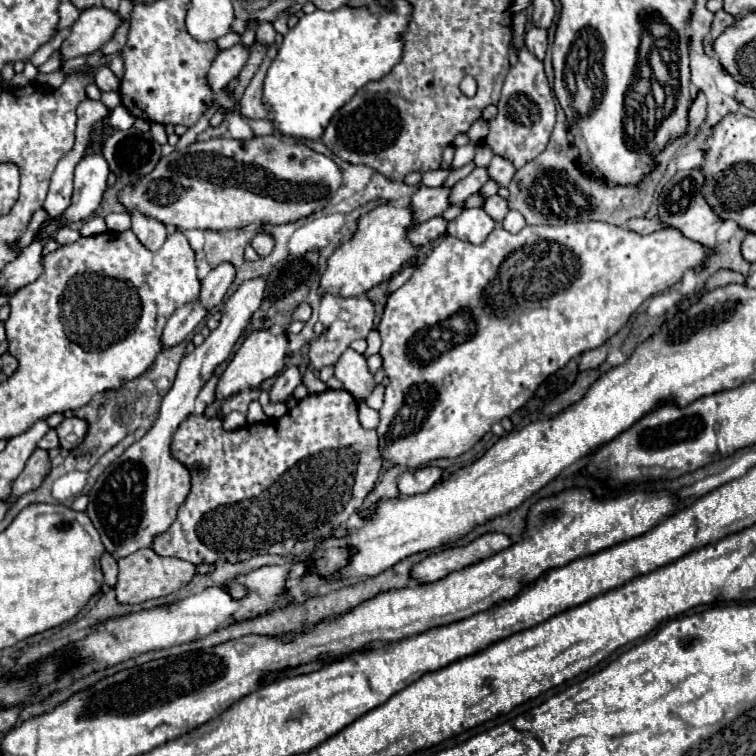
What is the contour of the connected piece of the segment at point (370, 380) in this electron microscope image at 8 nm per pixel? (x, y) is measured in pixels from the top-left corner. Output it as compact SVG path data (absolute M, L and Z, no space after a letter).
M350 348L338 358L334 374L354 398L368 400L374 390L374 376L366 364L366 358Z

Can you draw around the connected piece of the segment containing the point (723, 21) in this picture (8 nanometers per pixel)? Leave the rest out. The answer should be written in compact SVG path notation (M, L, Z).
M720 10L720 12L716 12L714 14L714 22L712 22L712 32L706 36L706 40L704 40L704 44L708 44L708 42L714 42L728 26L732 26L734 24L734 20L736 18L732 18L730 14L726 14L724 10Z

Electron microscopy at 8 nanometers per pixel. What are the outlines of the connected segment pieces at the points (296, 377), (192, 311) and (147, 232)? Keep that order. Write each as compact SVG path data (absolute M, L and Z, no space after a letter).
M288 366L280 376L276 378L272 390L270 390L270 402L286 402L286 398L294 392L294 388L300 384L302 376L296 366Z
M196 300L178 308L168 318L168 324L164 328L164 348L184 342L206 316L208 316L208 312Z
M132 214L132 230L148 250L158 250L166 240L166 226L150 216Z

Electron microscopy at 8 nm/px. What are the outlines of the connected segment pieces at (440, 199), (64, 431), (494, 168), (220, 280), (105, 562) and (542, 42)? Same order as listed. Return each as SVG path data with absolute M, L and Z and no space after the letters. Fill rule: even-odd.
M420 186L410 200L410 208L414 210L414 224L422 224L432 216L440 216L450 204L448 198L450 198L450 188L446 186L438 186L438 188Z
M70 416L64 418L60 422L60 426L56 428L58 436L60 436L60 446L66 450L78 448L84 438L88 436L88 420L86 418L78 418L78 416Z
M494 156L488 166L488 172L490 172L490 178L494 178L500 186L508 186L512 176L516 174L516 168L514 168L512 160L508 160L504 156Z
M226 262L210 270L208 276L202 280L202 290L200 290L198 300L200 304L204 304L204 308L208 308L208 312L224 300L230 284L234 282L234 276L236 276L234 266Z
M104 552L100 564L102 564L102 572L104 572L104 582L108 586L116 586L116 578L118 578L118 564L116 564L116 560L112 556L108 556L108 552Z
M532 26L524 36L524 44L532 54L536 54L536 58L542 60L546 54L546 46L548 46L548 30Z

